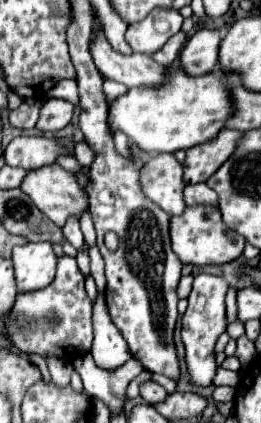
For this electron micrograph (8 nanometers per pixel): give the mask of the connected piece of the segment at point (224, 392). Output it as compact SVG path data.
M217 386L213 392L215 402L227 402L233 398L235 398L235 388L231 388L231 386Z

